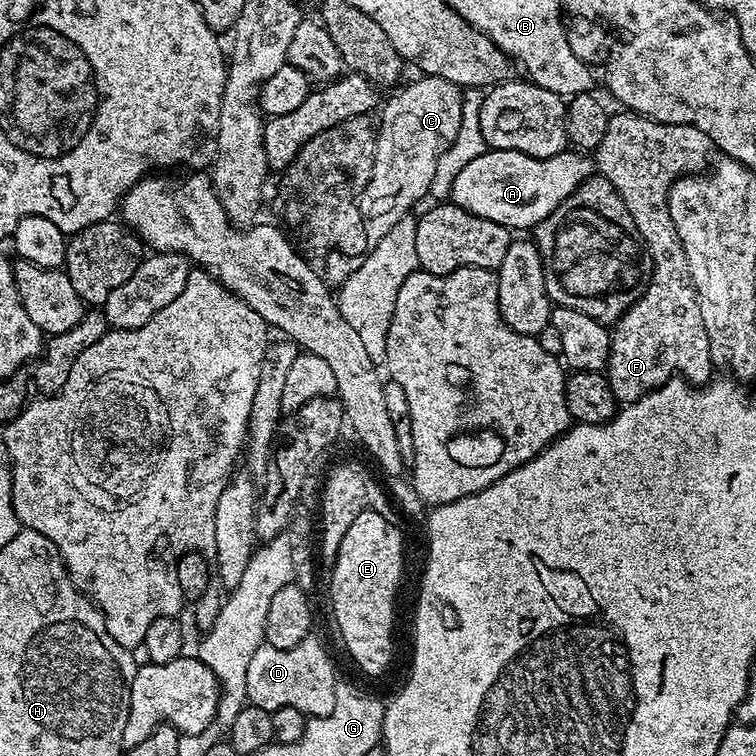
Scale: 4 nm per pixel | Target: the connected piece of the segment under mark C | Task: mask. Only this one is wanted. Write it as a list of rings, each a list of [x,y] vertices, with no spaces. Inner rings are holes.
[[[421,75],[419,79],[396,90],[401,92],[393,91],[388,105],[379,109],[374,170],[358,197],[362,230],[366,230],[370,246],[382,242],[412,207],[431,193],[438,158],[458,138],[462,126],[464,92],[460,85],[437,76]]]

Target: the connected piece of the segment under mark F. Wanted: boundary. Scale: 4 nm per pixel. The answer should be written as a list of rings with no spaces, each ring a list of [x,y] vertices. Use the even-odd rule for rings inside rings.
[[[620,110],[617,116],[616,113],[609,115],[608,125],[606,126],[606,138],[602,138],[602,142],[595,150],[594,164],[598,169],[599,175],[604,176],[614,186],[614,190],[618,190],[622,202],[626,202],[626,210],[630,210],[630,218],[634,218],[634,226],[640,231],[640,236],[644,239],[644,244],[648,248],[648,253],[652,259],[652,280],[648,284],[648,291],[642,294],[640,301],[629,312],[625,312],[611,329],[612,349],[610,350],[606,375],[610,382],[610,390],[614,390],[614,398],[621,405],[636,403],[646,393],[667,384],[675,376],[683,378],[688,383],[697,386],[703,386],[713,379],[714,373],[712,373],[712,368],[714,369],[714,362],[710,358],[710,342],[706,338],[706,326],[702,322],[702,310],[700,309],[700,303],[698,302],[696,291],[690,278],[690,270],[686,262],[686,250],[682,250],[682,242],[678,238],[678,230],[674,230],[674,222],[670,218],[670,210],[668,209],[668,192],[671,190],[673,182],[680,179],[681,176],[695,176],[705,171],[710,164],[708,155],[711,152],[714,152],[712,140],[706,134],[702,134],[702,130],[698,130],[694,126],[686,126],[685,124],[663,124],[657,120],[651,120],[645,116],[639,116],[636,112],[627,110]]]

